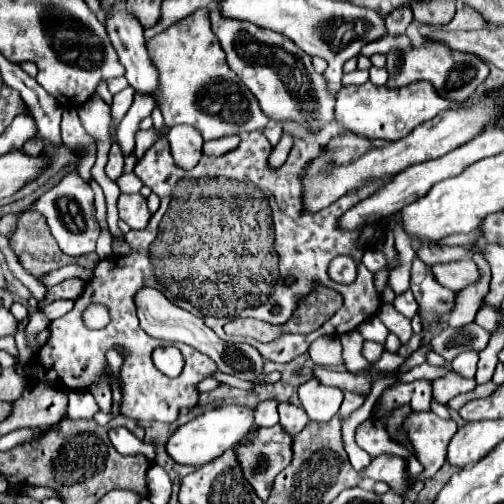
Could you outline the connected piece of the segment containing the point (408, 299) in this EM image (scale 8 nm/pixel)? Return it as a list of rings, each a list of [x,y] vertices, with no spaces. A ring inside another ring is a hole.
[[[407,289],[405,293],[401,293],[401,295],[397,295],[397,299],[395,299],[395,309],[399,311],[399,313],[403,313],[407,319],[413,319],[413,315],[417,313],[417,303],[415,303],[415,297],[411,295],[411,289]]]

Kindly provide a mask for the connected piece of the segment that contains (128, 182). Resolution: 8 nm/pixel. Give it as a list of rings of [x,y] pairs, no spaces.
[[[124,173],[118,180],[117,185],[121,193],[131,194],[140,192],[143,187],[142,181],[133,173]]]

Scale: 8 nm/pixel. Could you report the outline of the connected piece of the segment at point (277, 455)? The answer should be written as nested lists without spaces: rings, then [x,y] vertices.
[[[277,423],[273,427],[259,429],[253,443],[239,447],[237,455],[243,475],[253,485],[257,495],[267,501],[273,479],[293,459],[293,437]]]

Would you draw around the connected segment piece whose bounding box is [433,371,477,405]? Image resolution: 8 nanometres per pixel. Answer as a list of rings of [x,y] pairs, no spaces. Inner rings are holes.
[[[447,373],[433,381],[433,399],[441,405],[447,405],[447,401],[459,393],[467,393],[475,387],[475,379],[463,379],[457,373]]]

